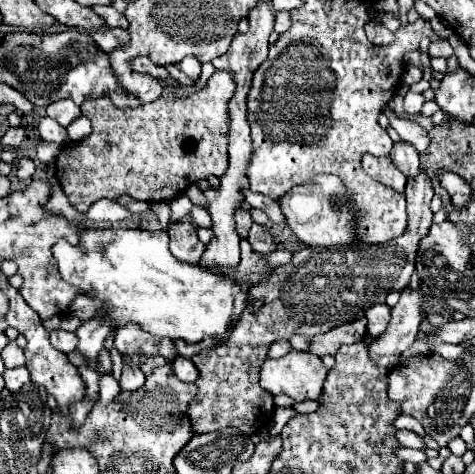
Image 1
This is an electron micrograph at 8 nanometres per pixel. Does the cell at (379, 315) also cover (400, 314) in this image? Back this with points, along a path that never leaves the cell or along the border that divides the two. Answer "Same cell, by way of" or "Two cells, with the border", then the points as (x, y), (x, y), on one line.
Two cells, with the border (376, 338), (380, 337), (389, 326), (391, 320), (390, 309)

